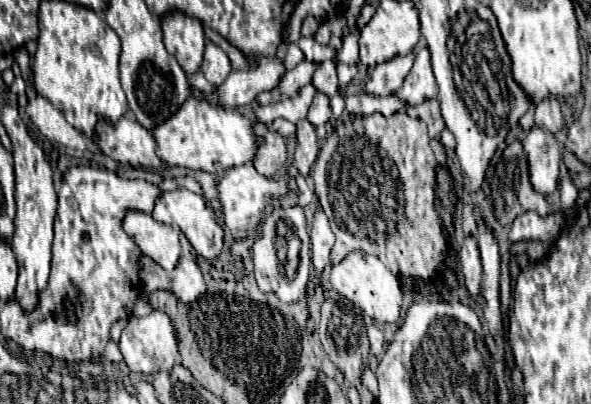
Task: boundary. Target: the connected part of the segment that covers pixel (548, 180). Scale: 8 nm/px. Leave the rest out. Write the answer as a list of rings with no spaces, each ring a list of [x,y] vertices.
[[[533,127],[523,139],[523,151],[527,153],[533,189],[541,195],[553,193],[559,181],[559,159],[561,159],[555,135],[547,133],[545,129]]]

